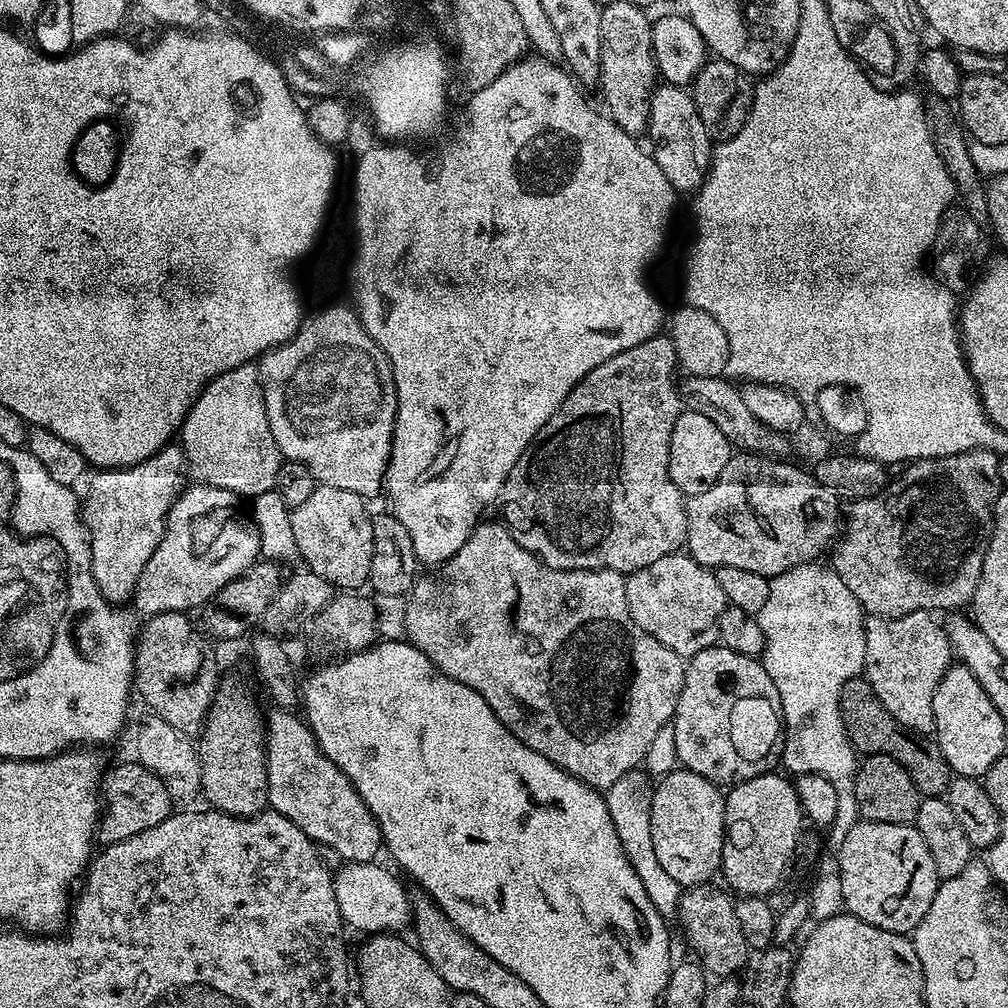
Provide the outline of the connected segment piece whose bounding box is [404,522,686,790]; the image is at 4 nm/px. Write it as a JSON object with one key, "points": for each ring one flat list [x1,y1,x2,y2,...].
{"points":[[481,522,475,530,466,538,462,550,454,554,450,559,439,565,437,576,432,576,425,582,424,588,413,587,407,593,408,609,404,612,404,628,408,631,407,643,414,645,444,676,454,678,462,682,462,686,470,686,488,703,490,710,530,750,538,750,542,758,554,762,562,770,566,770,574,778,578,778,584,784,589,784,597,790,607,790,622,778,622,774,639,769,641,767,647,747,650,741,666,726,676,715,678,698,682,694,684,685,685,657,674,654,658,638,646,634,638,622,630,614,630,606,626,602,626,576,623,572,606,570,605,568,579,568,578,570,562,570,546,566,530,550,518,546,514,538,508,533,503,523,487,524]]}

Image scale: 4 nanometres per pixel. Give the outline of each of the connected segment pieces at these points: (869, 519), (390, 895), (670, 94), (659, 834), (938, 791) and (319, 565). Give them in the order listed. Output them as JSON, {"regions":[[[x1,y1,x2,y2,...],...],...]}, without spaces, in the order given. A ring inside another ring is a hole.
{"regions":[[[975,448,974,450,966,450,962,454,954,454,953,456,918,460,909,463,903,469,905,472,897,480,895,477,883,492,870,498,851,501,849,508,852,509,849,512,847,509,846,523,843,525,842,535,837,539,834,545,834,551,831,553,831,556,833,556,832,560,830,560,830,566,838,574,838,578,842,578,842,582,846,582,850,594,854,594,854,598,858,598,860,607,864,609,868,616,902,618,906,614,932,612,933,610,937,610,936,608,960,610,963,609,960,608,963,604,964,607,971,605,974,598,974,590,978,586,980,575,982,574,984,559,988,553,988,538,992,526,992,505,996,503,996,499,1002,491,999,478,1000,459,1001,457,997,456,995,452,991,452,985,448]],[[372,861,370,863,343,863,342,867,333,873,332,885,337,898,338,910,342,914,347,927,364,932,363,934,394,934,411,925,412,905,403,884,388,870]],[[661,83,655,88,650,102,647,135,656,139,656,161,662,174,666,174,668,181,676,187,677,193,692,194,703,186,708,176,708,168,712,164,714,141,709,136,698,114,698,106,687,87]],[[678,766,670,774,659,777,650,792,650,838,654,838,654,854,662,870,680,884,681,889,697,888,721,871,724,845,725,793,702,774]],[[863,675,855,676,853,680,842,686,840,713,844,728,848,731,848,739,852,741,857,753,864,756,894,758,894,762,898,762,898,766,902,766,902,770,910,774,921,797,943,797,947,793,948,783,954,779,954,773,935,739,903,728,894,718,894,714,890,714,890,710,886,710,886,706,878,702,878,694,874,694,870,682,865,680]],[[320,484,302,502,302,506,291,509,290,525,294,530,299,559,304,559,307,571,326,578,336,590,356,590,368,584,370,562,374,554,374,530,372,516,365,497,350,490,338,490,334,486]]]}

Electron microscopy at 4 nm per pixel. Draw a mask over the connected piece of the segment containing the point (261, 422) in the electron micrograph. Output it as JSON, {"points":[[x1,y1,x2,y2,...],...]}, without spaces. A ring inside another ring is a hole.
{"points":[[249,362,214,377,201,390,199,398,194,401,192,409,184,417,178,440,183,447,191,479,195,483,218,486,222,490,230,490,241,498,253,498,275,489,282,457,274,442,274,434,270,434,270,418,266,418,266,402,260,385,259,367]]}

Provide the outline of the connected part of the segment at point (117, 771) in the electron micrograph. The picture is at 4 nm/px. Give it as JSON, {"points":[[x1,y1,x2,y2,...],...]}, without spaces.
{"points":[[139,762,120,764,117,768,109,767,102,777,102,811,96,829,95,839,101,845,117,844,142,830,158,826,174,811,172,795,162,781,149,768]]}

